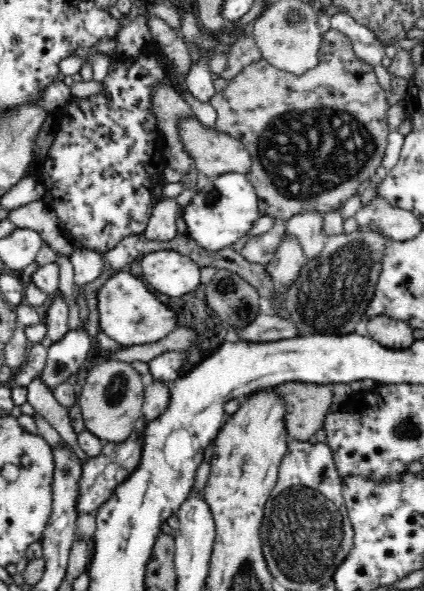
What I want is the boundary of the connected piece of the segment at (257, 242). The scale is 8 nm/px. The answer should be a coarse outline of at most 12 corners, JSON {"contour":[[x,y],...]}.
{"contour":[[285,222],[251,236],[241,249],[250,262],[266,264],[276,252]]}

